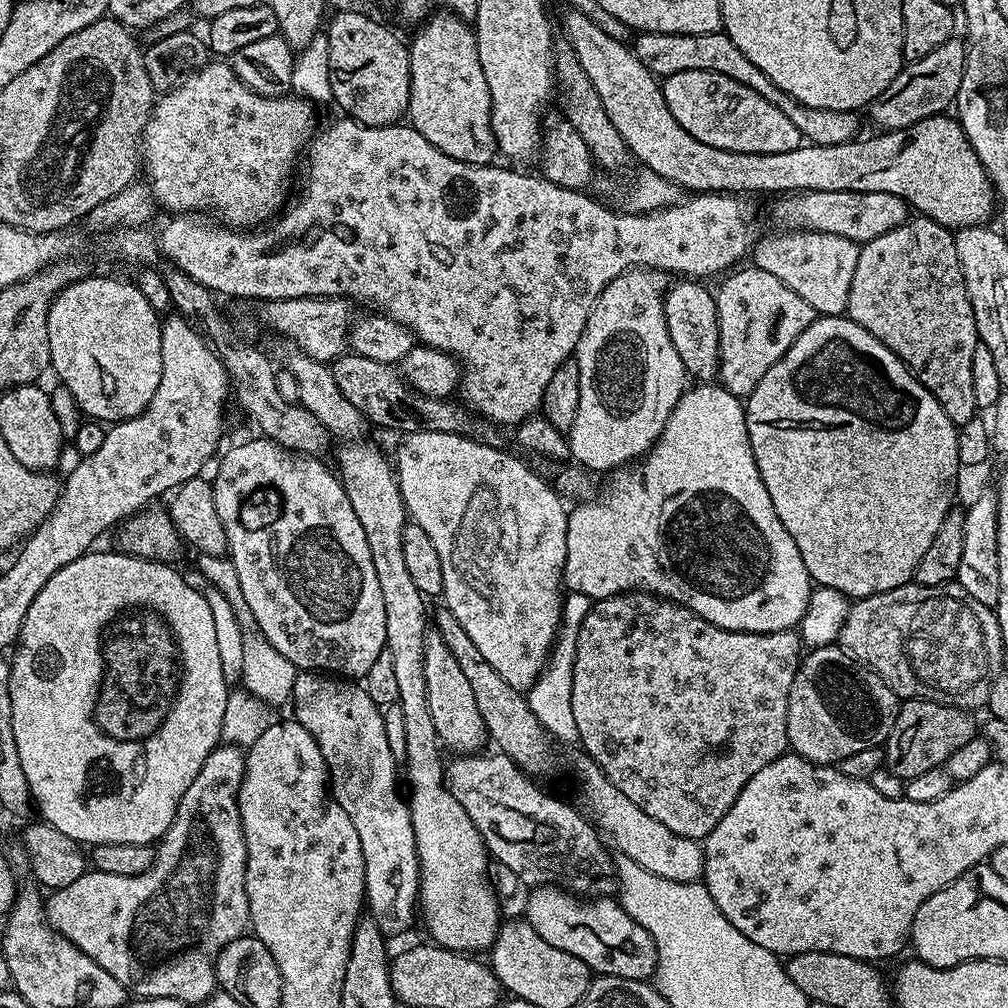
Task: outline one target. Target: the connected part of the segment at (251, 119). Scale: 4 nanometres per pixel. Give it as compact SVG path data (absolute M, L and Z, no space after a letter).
M209 62L202 65L196 72L191 72L180 85L172 92L165 92L152 105L152 113L144 127L142 141L142 172L146 177L146 183L152 190L152 197L161 209L165 208L168 214L211 214L221 225L237 230L251 230L265 222L271 221L289 203L288 187L292 184L292 171L297 171L298 161L302 153L308 147L308 141L317 131L316 124L317 105L303 96L285 94L283 96L263 96L250 86L246 86L234 74L231 63Z

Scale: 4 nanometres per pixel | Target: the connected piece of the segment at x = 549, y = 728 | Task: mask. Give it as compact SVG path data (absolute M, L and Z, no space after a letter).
M568 592L562 600L562 623L556 637L556 643L552 645L547 665L540 677L528 689L528 705L530 710L542 722L545 732L549 737L557 736L560 740L573 740L578 737L578 725L574 722L574 714L570 706L570 690L572 689L572 667L574 666L574 654L576 653L576 635L586 618L586 614L593 606L586 594Z

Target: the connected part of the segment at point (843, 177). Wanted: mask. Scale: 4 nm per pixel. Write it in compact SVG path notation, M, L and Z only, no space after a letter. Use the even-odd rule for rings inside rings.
M569 7L560 24L564 27L563 39L573 48L578 62L590 78L605 107L606 117L614 124L622 141L633 157L641 160L647 171L666 178L670 183L692 194L701 192L723 192L725 194L745 194L744 192L776 192L791 194L794 192L881 192L894 194L907 202L919 215L928 216L943 228L959 230L975 224L987 225L993 219L998 201L991 182L988 180L978 154L970 146L959 120L948 114L922 118L914 126L899 128L893 132L881 131L880 136L869 140L857 138L834 146L801 143L799 148L786 150L786 154L742 154L734 150L718 150L718 146L706 146L698 142L694 134L686 134L682 126L670 114L666 106L664 89L661 81L636 57L635 51L625 41L610 38L594 22Z

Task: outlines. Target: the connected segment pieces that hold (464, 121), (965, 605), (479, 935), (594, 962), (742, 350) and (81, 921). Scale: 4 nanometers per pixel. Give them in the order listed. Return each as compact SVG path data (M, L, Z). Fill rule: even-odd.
M440 10L429 15L415 32L416 37L407 45L410 66L407 119L442 154L450 154L458 162L493 163L498 149L492 133L490 86L486 86L482 62L478 62L475 31L451 11Z
M909 582L894 590L859 597L848 609L838 644L861 664L877 672L897 697L933 700L965 710L983 709L987 705L990 686L1006 656L995 611L970 598L955 582L938 586Z
M344 442L344 444L340 448L340 453L336 456L336 464L335 467L338 469L338 475L340 478L340 485L344 487L346 490L346 498L350 498L350 506L354 506L354 514L358 514L358 522L362 522L362 531L366 534L366 543L370 545L370 558L374 558L374 574L378 574L378 587L382 590L382 602L386 606L386 642L384 643L384 647L387 652L390 654L390 659L394 662L394 671L396 675L396 680L398 681L398 703L400 705L400 709L402 710L402 719L404 724L404 729L406 729L406 754L404 755L404 760L406 761L406 765L408 764L408 784L412 787L412 793L407 793L406 799L408 801L408 809L410 810L410 814L412 815L412 825L414 826L414 834L416 835L416 857L420 859L420 889L418 891L418 908L422 913L422 920L424 916L424 924L428 927L428 932L433 941L439 944L441 948L449 948L452 952L462 952L465 954L480 954L480 951L491 949L492 943L494 942L494 938L498 934L498 930L500 929L500 925L502 923L502 915L500 916L500 904L501 901L498 899L498 893L490 883L490 868L488 872L488 864L490 865L490 857L488 854L488 847L484 845L484 839L482 838L482 834L478 834L478 830L474 826L474 822L470 822L470 814L466 814L466 810L462 810L462 802L458 802L458 798L454 798L454 794L450 794L450 790L448 789L447 783L444 779L444 769L446 767L445 757L440 757L440 748L442 749L441 741L438 739L436 735L436 731L434 730L434 718L430 718L430 702L426 699L426 668L424 666L424 637L428 634L430 630L430 620L424 617L424 604L426 604L426 598L424 595L420 593L418 590L418 586L414 586L414 581L410 579L410 573L408 567L406 567L406 561L404 555L402 554L402 530L404 529L406 523L406 513L404 511L404 503L402 502L402 494L400 493L400 483L396 480L396 473L394 471L393 465L390 463L389 457L388 460L383 456L382 453L379 452L378 449L375 448L372 444L356 444L360 442Z
M536 886L531 889L524 904L523 919L538 930L539 936L582 958L593 973L602 976L617 976L631 980L651 981L656 975L656 947L654 938L645 928L638 926L624 907L612 898L581 898L563 888Z
M755 266L733 271L723 277L724 285L715 289L720 343L719 383L730 394L747 398L762 382L762 374L790 350L790 346L817 319L810 302L798 298L790 286L778 282L774 274Z
M225 742L208 755L198 778L182 794L176 817L155 845L156 857L150 870L133 876L85 870L70 886L55 889L47 897L44 914L48 925L74 942L82 954L94 958L106 974L114 974L133 997L174 998L186 1006L203 1005L218 988L216 959L220 949L245 935L249 927L246 838L242 834L238 799L245 755L243 747Z

